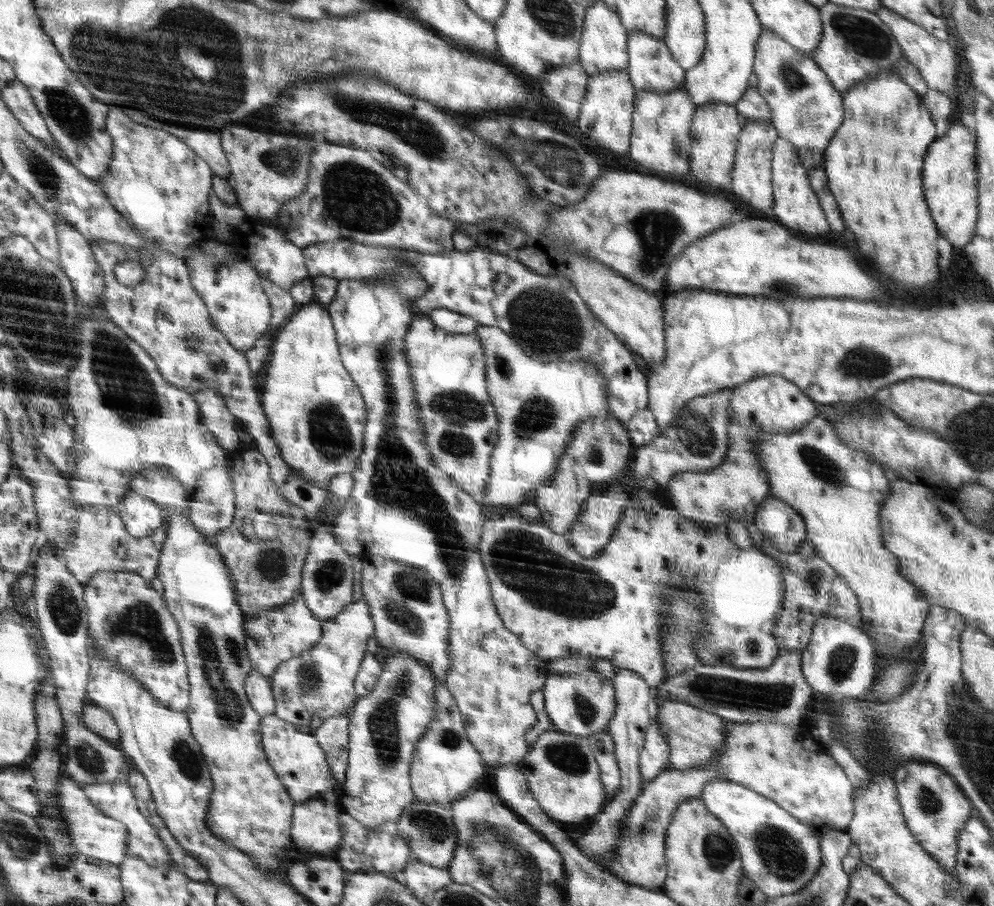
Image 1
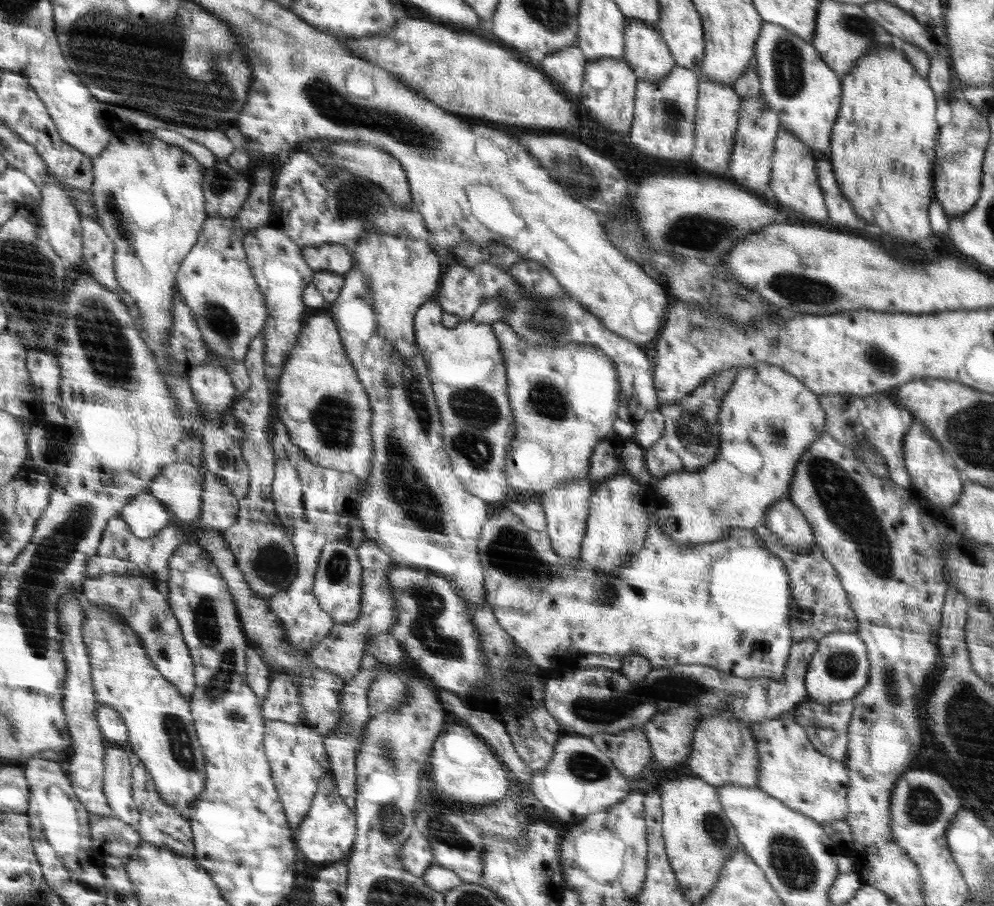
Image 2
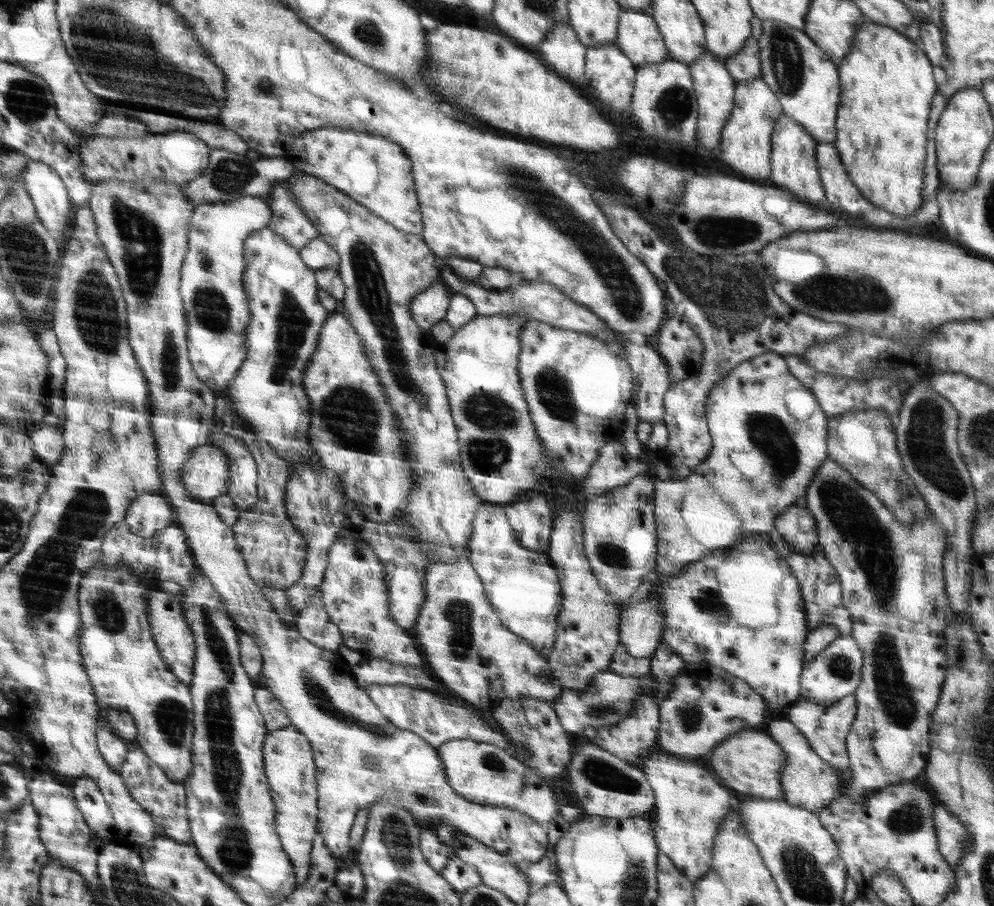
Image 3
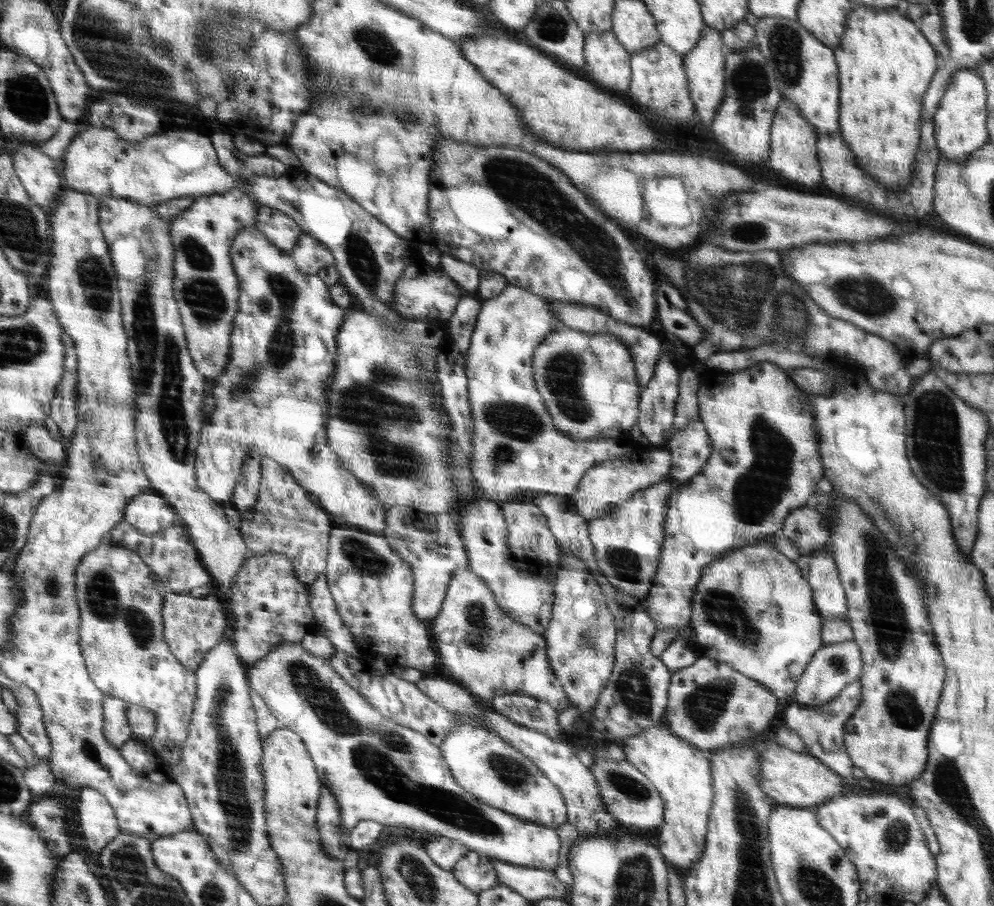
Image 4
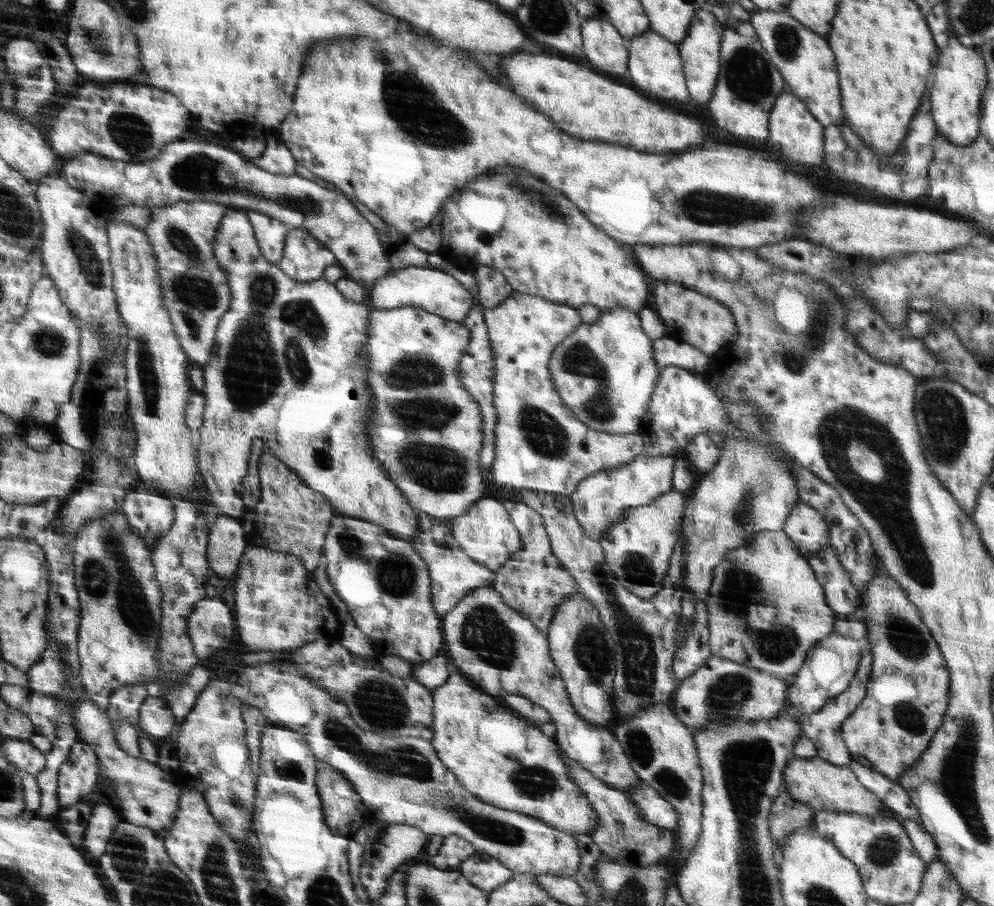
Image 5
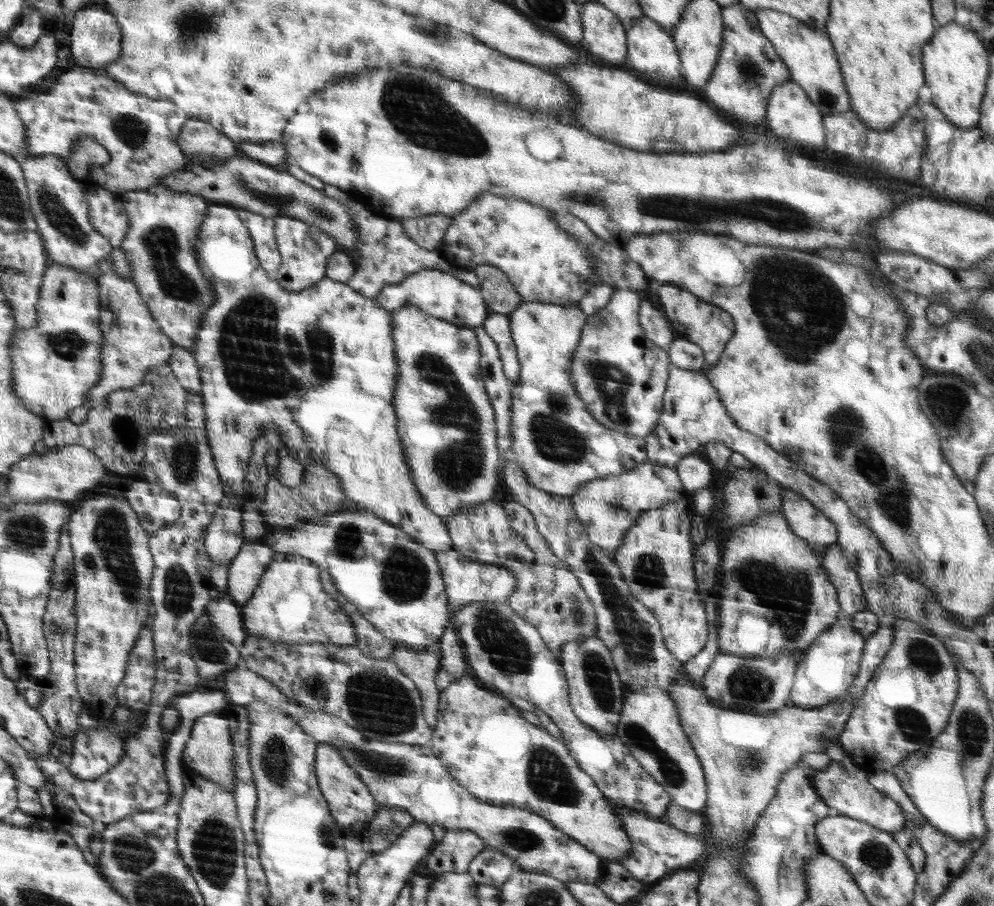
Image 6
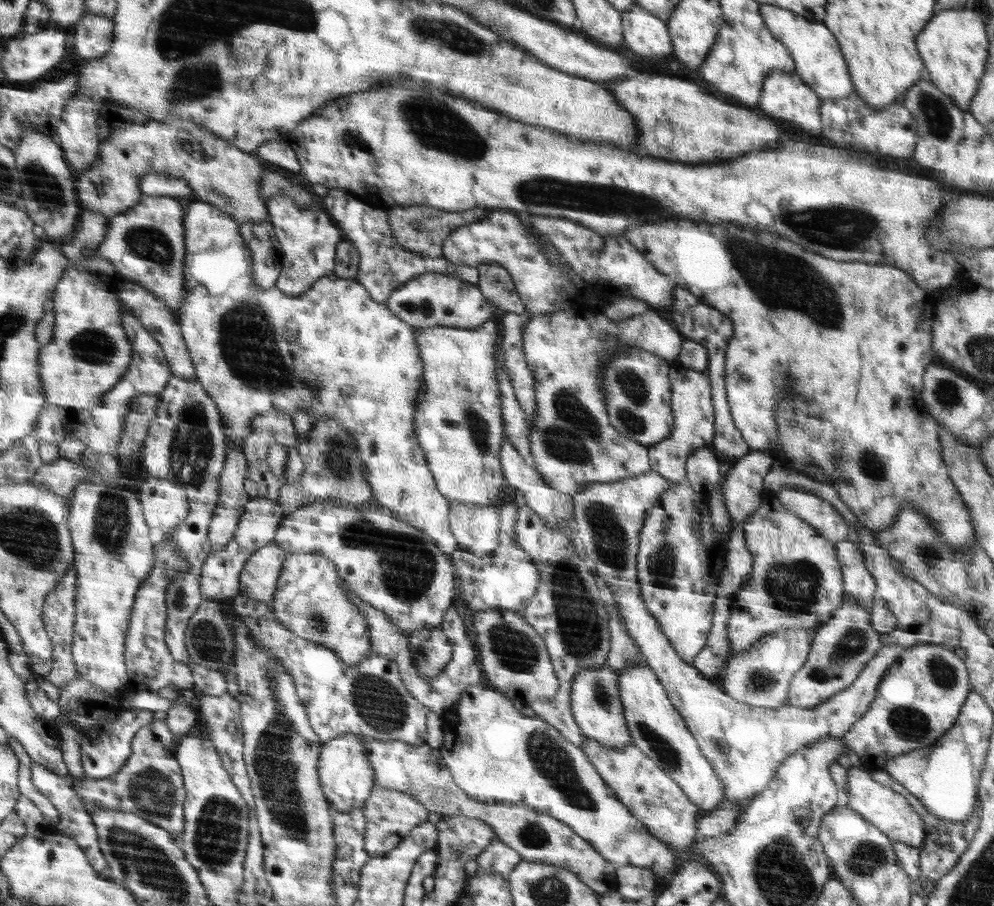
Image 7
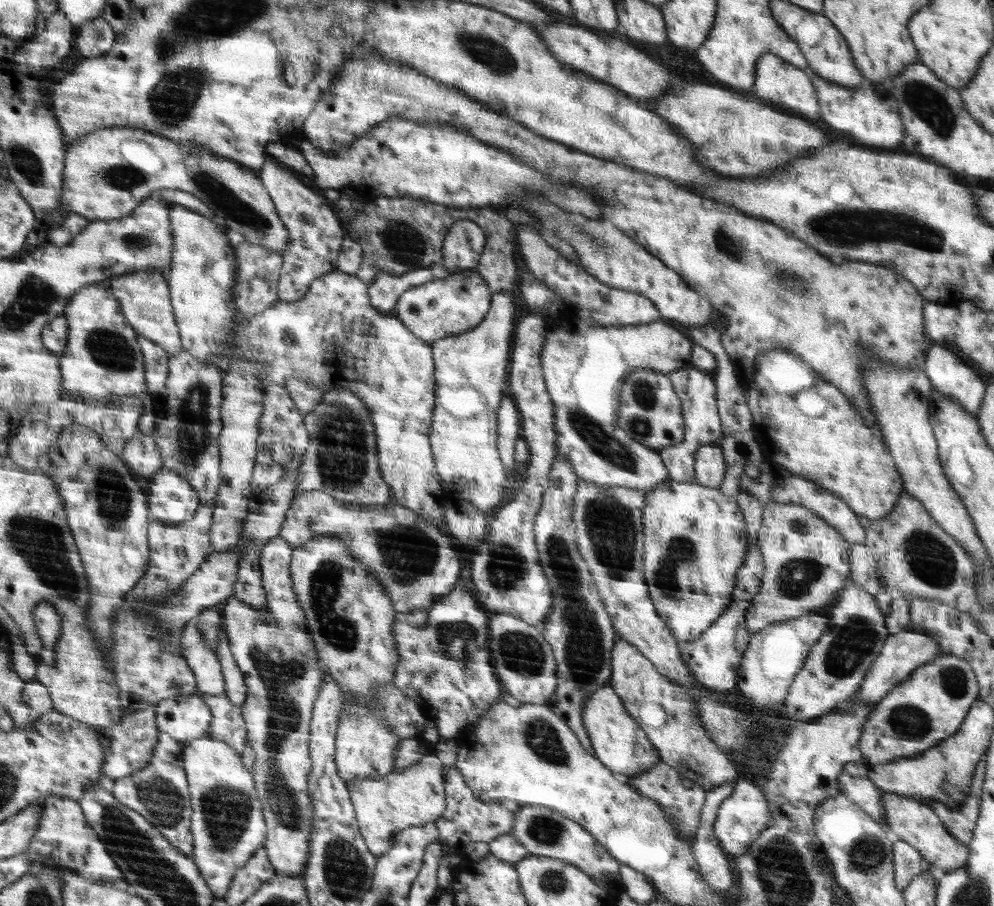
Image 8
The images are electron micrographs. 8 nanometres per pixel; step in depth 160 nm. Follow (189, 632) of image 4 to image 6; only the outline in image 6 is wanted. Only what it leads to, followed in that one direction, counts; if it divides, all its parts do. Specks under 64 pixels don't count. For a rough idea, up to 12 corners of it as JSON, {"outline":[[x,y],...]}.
{"outline":[[211,600],[209,622],[235,647],[246,633],[232,600]]}

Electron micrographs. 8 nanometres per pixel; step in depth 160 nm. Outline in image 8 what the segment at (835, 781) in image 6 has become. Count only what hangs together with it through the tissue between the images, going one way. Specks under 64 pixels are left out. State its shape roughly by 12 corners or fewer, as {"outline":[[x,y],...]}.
{"outline":[[881,791],[885,829],[941,874],[970,858],[924,802]]}

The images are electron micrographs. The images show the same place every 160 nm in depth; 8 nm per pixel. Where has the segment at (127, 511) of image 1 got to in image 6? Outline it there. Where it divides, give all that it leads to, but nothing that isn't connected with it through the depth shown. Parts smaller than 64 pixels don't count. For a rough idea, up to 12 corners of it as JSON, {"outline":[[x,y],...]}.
{"outline":[[150,482],[128,500],[150,534],[181,517],[176,495]]}

